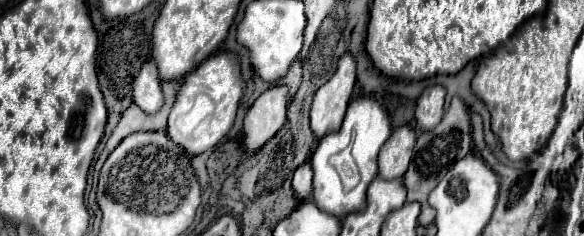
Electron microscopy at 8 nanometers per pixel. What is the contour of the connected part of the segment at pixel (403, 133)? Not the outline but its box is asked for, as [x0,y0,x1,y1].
[378,126,416,180]

